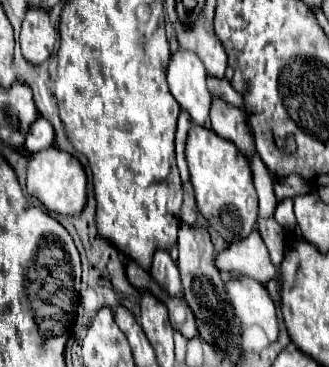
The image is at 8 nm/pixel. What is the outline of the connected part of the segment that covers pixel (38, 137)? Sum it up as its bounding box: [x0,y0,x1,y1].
[24,116,54,154]

